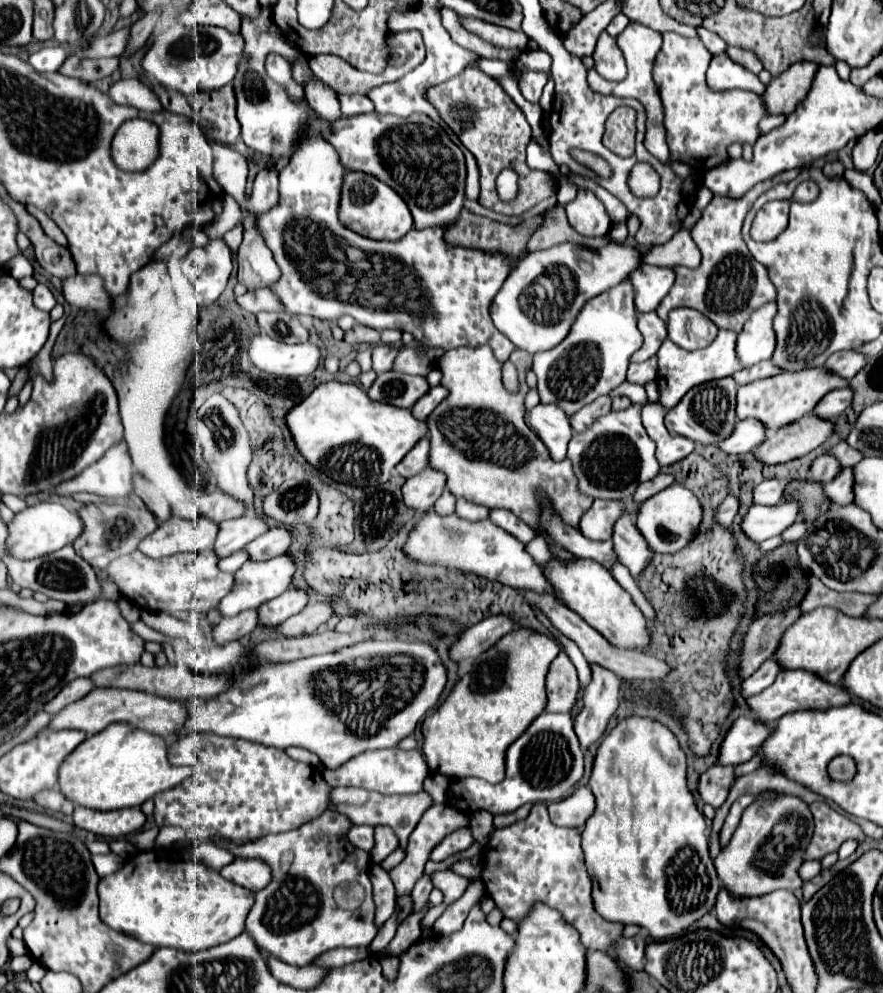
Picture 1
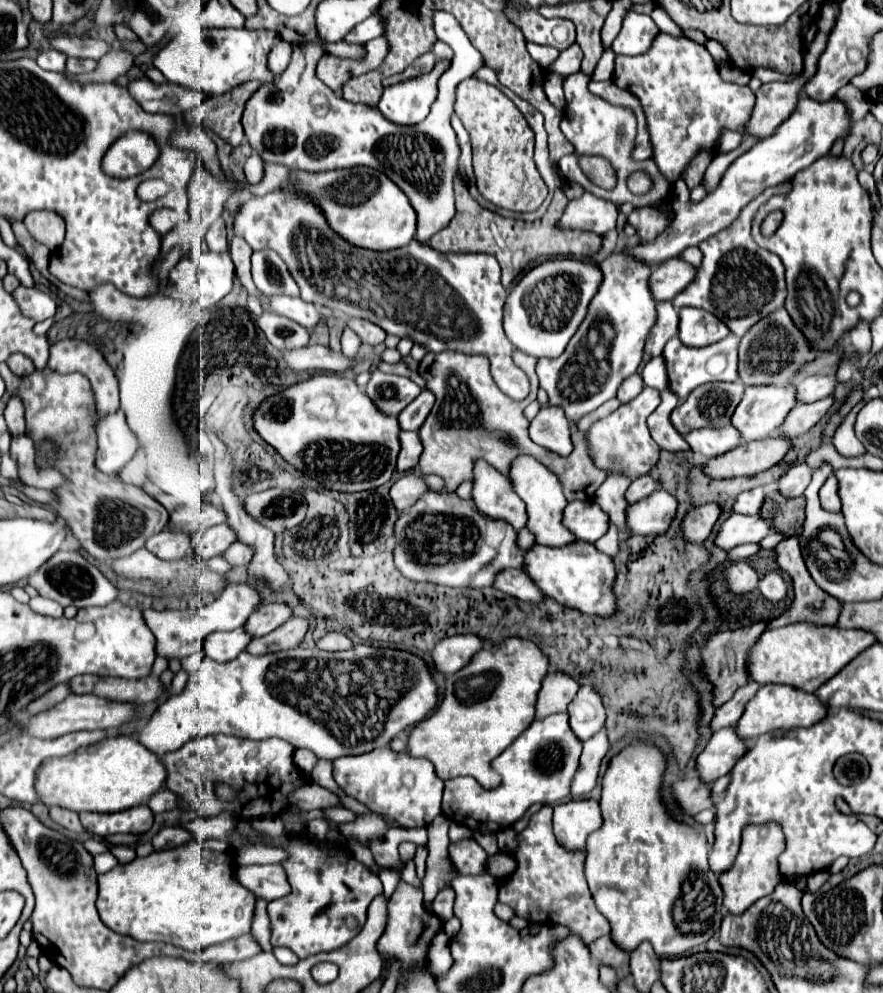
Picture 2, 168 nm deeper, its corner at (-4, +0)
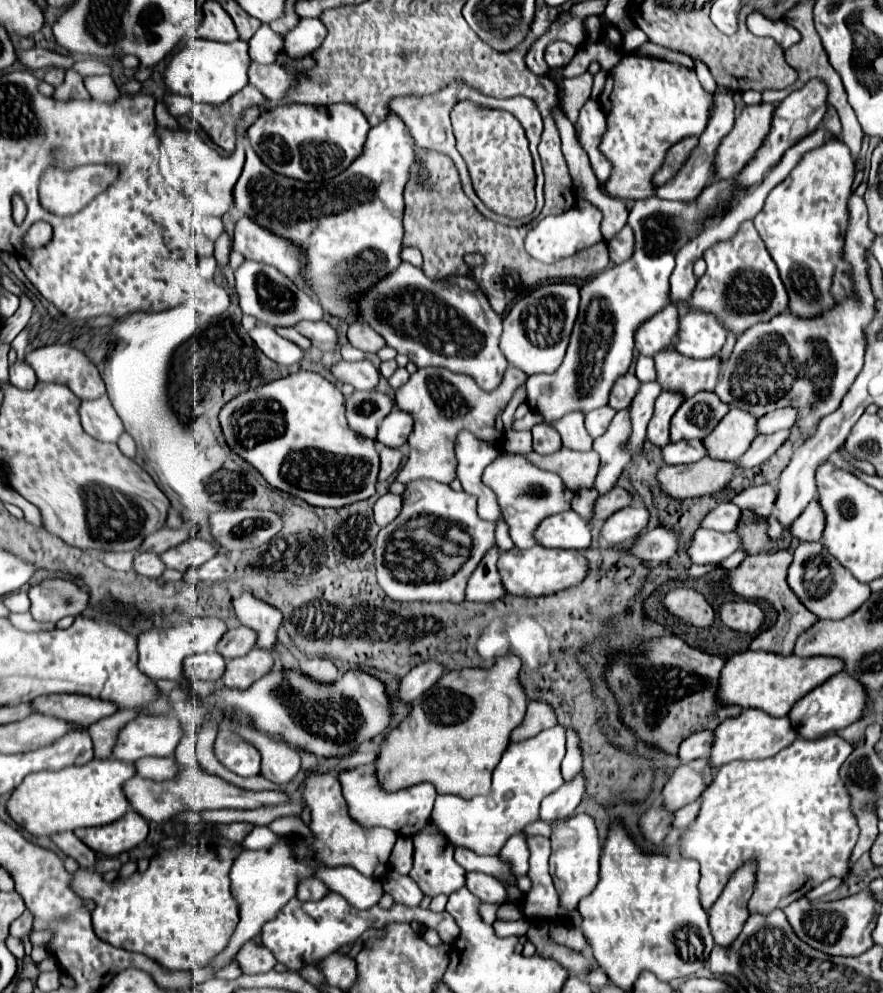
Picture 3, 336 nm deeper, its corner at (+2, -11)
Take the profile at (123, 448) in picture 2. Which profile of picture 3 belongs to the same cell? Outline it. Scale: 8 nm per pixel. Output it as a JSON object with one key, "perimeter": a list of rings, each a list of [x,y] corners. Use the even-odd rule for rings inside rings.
{"perimeter":[[[102,394],[102,398],[96,398],[92,402],[82,400],[78,414],[80,414],[82,428],[96,440],[116,442],[124,432],[122,420],[114,412],[106,394]]]}

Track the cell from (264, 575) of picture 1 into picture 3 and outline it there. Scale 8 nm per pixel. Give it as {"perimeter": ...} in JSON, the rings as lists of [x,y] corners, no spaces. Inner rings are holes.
{"perimeter":[[[192,618],[182,626],[148,630],[142,634],[142,638],[138,638],[138,670],[142,670],[142,674],[146,674],[152,680],[178,680],[184,688],[190,688],[192,684],[182,674],[182,660],[192,654],[212,652],[226,630],[226,624],[218,618]]]}

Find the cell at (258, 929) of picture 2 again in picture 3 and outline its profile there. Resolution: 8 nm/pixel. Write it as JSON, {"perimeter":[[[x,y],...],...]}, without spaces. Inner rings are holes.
{"perimeter":[[[246,942],[236,954],[236,962],[242,974],[264,974],[276,966],[276,958],[264,948],[252,942]]]}

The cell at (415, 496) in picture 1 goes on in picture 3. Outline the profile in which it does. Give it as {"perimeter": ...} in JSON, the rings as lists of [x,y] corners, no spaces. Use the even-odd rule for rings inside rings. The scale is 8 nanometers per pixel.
{"perimeter":[[[384,494],[374,504],[374,522],[378,522],[378,526],[386,526],[400,514],[400,510],[402,498],[394,494]]]}

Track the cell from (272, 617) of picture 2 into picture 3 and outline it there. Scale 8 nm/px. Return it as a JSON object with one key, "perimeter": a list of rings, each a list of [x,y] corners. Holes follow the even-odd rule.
{"perimeter":[[[246,626],[230,628],[216,646],[216,652],[224,658],[238,658],[248,654],[256,644],[256,632]]]}

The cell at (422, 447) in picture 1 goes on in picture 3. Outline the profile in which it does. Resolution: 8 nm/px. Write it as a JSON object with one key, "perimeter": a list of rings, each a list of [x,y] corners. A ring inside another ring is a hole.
{"perimeter":[[[378,444],[378,454],[380,454],[380,470],[378,470],[378,480],[388,480],[402,462],[402,452],[396,448],[388,448]]]}

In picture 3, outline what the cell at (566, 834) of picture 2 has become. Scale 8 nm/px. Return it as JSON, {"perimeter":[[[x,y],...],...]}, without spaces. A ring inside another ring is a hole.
{"perimeter":[[[576,814],[568,820],[560,820],[556,824],[552,824],[552,856],[550,856],[550,874],[552,874],[552,880],[554,880],[554,886],[558,890],[558,896],[560,896],[560,906],[568,912],[576,910],[578,902],[588,896],[600,876],[598,876],[598,870],[600,870],[600,852],[602,852],[602,846],[600,846],[600,838],[598,838],[598,832],[596,832],[596,826],[594,826],[594,820],[588,816],[588,814]]]}

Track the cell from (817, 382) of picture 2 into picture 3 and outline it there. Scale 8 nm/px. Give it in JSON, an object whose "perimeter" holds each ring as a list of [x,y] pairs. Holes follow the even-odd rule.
{"perimeter":[[[780,408],[780,410],[774,410],[766,416],[762,416],[758,420],[758,434],[774,434],[774,432],[780,432],[780,430],[788,430],[794,426],[794,420],[796,420],[796,410],[794,408]]]}

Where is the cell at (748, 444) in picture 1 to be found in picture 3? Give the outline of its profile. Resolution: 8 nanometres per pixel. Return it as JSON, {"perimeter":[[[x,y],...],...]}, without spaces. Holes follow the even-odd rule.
{"perimeter":[[[682,440],[670,442],[662,448],[662,462],[664,464],[690,464],[698,462],[706,456],[706,448],[700,440]]]}

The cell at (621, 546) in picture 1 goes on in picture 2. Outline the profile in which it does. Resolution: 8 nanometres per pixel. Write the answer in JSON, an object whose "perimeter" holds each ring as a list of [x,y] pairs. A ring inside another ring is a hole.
{"perimeter":[[[608,475],[606,481],[600,485],[600,489],[596,491],[596,503],[610,515],[610,521],[618,527],[620,539],[630,539],[632,531],[628,531],[626,525],[626,509],[628,509],[628,501],[624,499],[624,493],[630,485],[630,479],[626,479],[624,475]]]}

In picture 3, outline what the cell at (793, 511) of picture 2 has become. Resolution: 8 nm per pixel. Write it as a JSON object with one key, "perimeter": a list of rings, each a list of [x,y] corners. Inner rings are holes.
{"perimeter":[[[742,510],[742,518],[738,520],[738,536],[742,538],[742,550],[748,554],[760,554],[760,552],[774,552],[774,550],[786,550],[792,536],[790,532],[784,532],[780,540],[772,540],[766,534],[766,520],[754,516],[750,510]]]}

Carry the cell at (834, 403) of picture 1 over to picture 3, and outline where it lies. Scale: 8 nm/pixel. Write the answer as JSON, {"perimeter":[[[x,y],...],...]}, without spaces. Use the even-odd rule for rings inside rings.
{"perimeter":[[[776,432],[770,436],[756,436],[754,442],[750,444],[750,450],[746,450],[746,454],[742,454],[742,458],[738,458],[734,462],[734,466],[738,466],[740,470],[748,470],[752,466],[762,464],[770,454],[774,454],[778,450],[778,446],[788,438],[788,432]]]}

